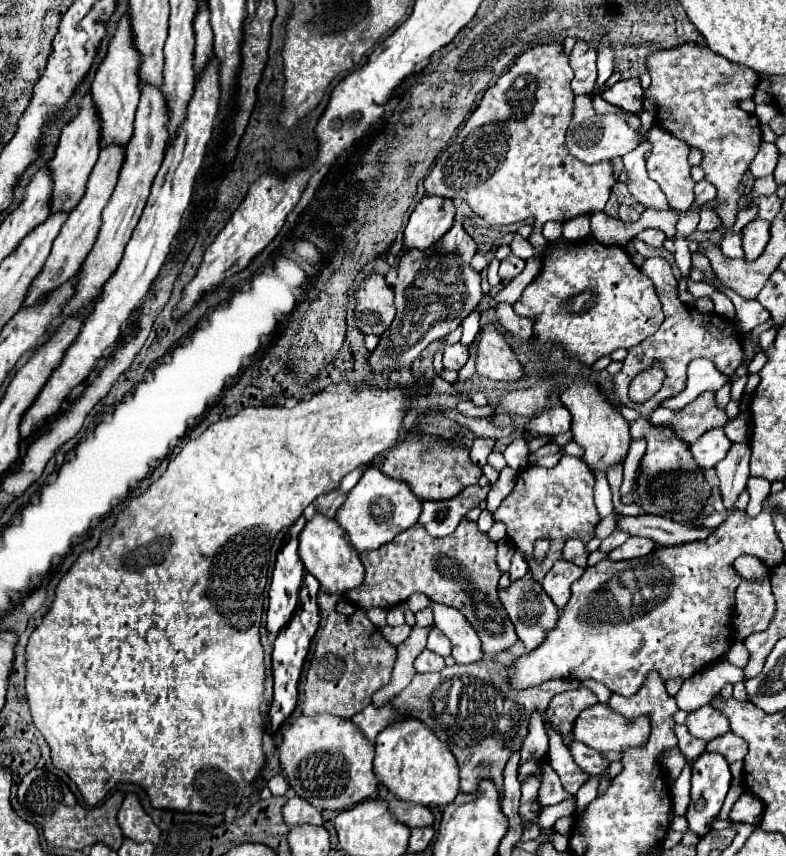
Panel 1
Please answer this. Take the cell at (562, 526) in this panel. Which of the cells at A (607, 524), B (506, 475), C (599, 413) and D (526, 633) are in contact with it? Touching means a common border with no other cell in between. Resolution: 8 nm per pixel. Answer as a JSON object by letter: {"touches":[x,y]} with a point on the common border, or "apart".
{"A":{"touches":[597,526]},"B":{"touches":[508,493]},"C":{"touches":[586,465]},"D":{"touches":[534,577]}}

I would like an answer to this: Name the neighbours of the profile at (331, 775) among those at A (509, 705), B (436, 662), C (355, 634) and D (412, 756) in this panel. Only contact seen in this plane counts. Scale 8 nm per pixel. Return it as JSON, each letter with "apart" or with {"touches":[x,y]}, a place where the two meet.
{"A":{"touches":[362,732]},"B":"apart","C":{"touches":[328,713]},"D":{"touches":[372,766]}}

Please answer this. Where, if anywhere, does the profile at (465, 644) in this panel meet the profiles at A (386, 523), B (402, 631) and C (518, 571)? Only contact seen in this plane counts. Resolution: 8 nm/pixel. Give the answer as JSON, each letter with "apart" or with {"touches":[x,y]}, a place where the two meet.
{"A":"apart","B":"apart","C":"apart"}

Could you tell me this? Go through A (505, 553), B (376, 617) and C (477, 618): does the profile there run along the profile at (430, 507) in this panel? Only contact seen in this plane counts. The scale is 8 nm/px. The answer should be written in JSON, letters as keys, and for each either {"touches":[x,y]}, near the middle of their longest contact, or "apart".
{"A":"apart","B":"apart","C":{"touches":[440,536]}}

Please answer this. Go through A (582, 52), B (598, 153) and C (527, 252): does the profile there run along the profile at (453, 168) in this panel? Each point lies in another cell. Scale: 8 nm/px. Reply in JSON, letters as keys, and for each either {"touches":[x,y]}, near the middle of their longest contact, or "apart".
{"A":{"touches":[573,77]},"B":{"touches":[567,146]},"C":{"touches":[532,245]}}

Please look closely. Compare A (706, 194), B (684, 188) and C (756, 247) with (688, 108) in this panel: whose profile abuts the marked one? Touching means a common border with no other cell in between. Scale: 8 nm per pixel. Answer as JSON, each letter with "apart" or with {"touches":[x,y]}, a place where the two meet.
{"A":{"touches":[713,185]},"B":{"touches":[672,135]},"C":{"touches":[741,246]}}

